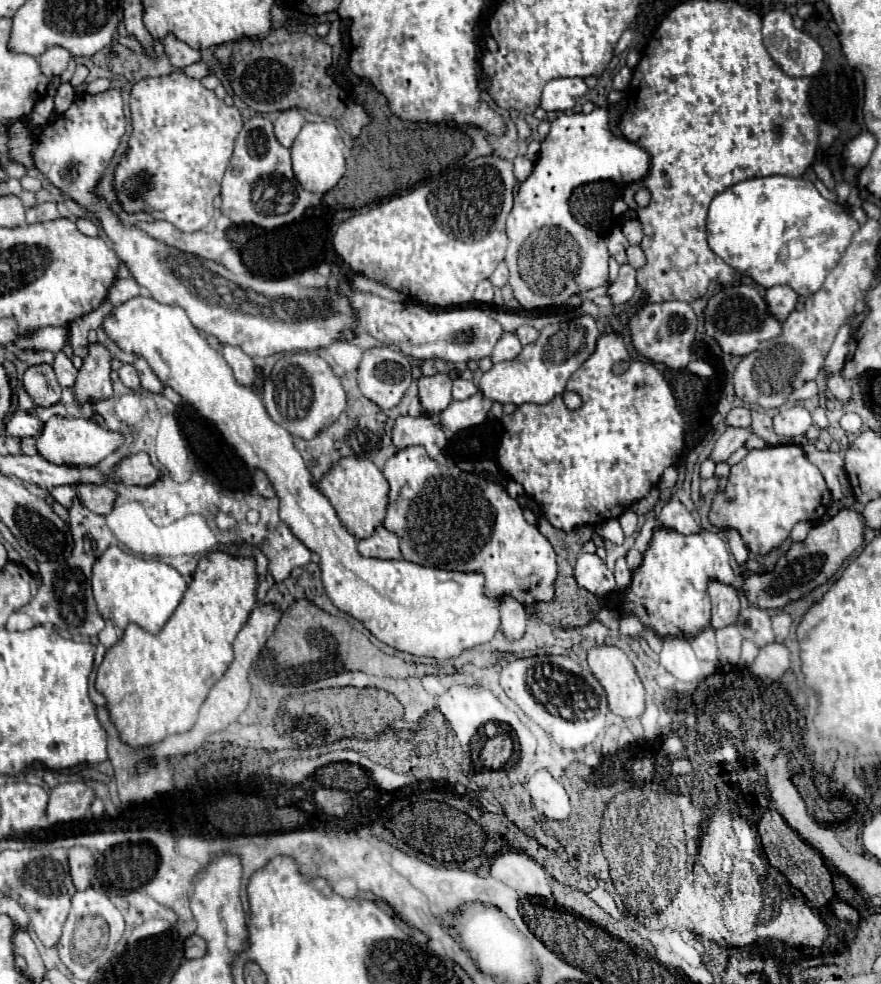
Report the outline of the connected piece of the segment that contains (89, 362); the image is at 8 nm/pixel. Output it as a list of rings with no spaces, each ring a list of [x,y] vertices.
[[[92,344],[88,358],[78,372],[74,400],[82,406],[86,402],[98,402],[106,398],[112,398],[110,352],[102,344]]]

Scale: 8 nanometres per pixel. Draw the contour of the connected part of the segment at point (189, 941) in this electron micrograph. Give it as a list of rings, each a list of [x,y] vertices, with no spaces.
[[[196,934],[188,936],[184,942],[184,958],[200,958],[202,954],[206,954],[206,942]]]

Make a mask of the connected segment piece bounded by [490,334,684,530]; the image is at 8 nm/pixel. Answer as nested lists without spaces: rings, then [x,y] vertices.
[[[602,334],[602,338],[596,342],[596,350],[592,352],[592,356],[570,376],[568,390],[576,392],[582,398],[582,406],[578,410],[568,410],[560,394],[550,404],[522,404],[514,414],[504,414],[500,404],[494,404],[492,410],[490,410],[504,426],[504,436],[502,436],[500,450],[498,450],[500,466],[516,482],[520,482],[524,486],[524,490],[542,506],[542,510],[544,510],[546,518],[550,520],[550,524],[558,526],[560,530],[572,530],[574,526],[584,526],[584,524],[598,526],[598,524],[602,524],[602,522],[606,522],[610,518],[618,518],[624,510],[628,510],[636,500],[644,498],[658,484],[662,472],[668,466],[676,464],[676,460],[678,460],[678,456],[682,452],[682,446],[684,446],[684,420],[682,420],[682,414],[676,408],[676,400],[674,400],[674,394],[672,394],[668,382],[662,378],[662,374],[656,370],[654,364],[634,360],[626,350],[624,340],[620,336],[616,336],[616,334]]]

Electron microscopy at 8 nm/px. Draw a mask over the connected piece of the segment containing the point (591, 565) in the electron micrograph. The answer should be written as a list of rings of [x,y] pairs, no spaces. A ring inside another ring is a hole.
[[[580,554],[574,570],[576,582],[596,596],[604,596],[616,590],[614,574],[606,568],[598,554]]]

